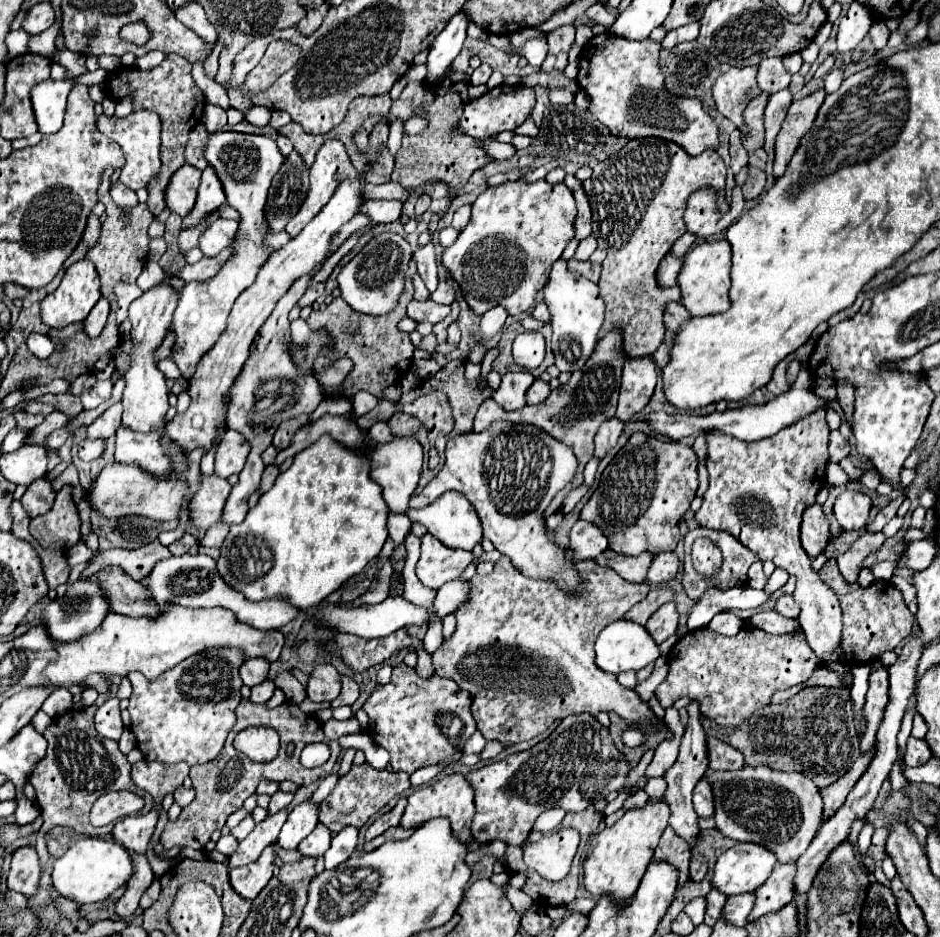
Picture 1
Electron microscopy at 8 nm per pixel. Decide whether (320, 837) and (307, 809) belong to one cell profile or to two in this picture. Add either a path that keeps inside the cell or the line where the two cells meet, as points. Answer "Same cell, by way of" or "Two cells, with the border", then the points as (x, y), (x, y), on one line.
Two cells, with the border (297, 849), (298, 845), (316, 828), (316, 825), (319, 824)

